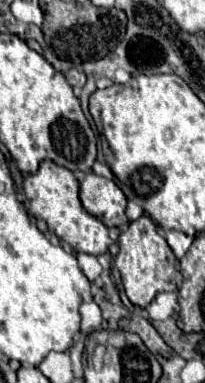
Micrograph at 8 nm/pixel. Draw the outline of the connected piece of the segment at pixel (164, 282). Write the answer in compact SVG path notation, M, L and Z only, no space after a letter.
M140 216L138 220L130 222L128 228L118 238L120 252L116 256L116 266L122 274L122 284L126 296L132 304L146 308L158 292L172 292L176 290L176 256L172 254L170 246L166 244L162 232L158 232L158 226L148 218Z

